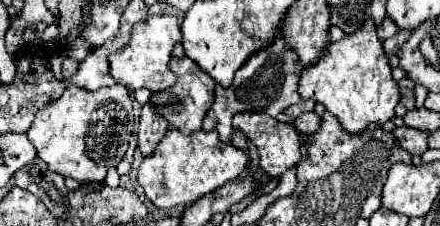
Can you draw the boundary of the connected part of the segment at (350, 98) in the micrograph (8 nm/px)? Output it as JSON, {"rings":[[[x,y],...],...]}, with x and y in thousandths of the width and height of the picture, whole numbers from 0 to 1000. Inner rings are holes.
{"rings":[[[834,88],[811,142],[780,159],[770,186],[752,186],[739,257],[684,319],[680,416],[689,442],[734,460],[793,593],[820,593],[843,549],[870,558],[884,540],[907,451],[907,381],[889,345],[889,292],[870,186],[857,168],[852,97]]]}

